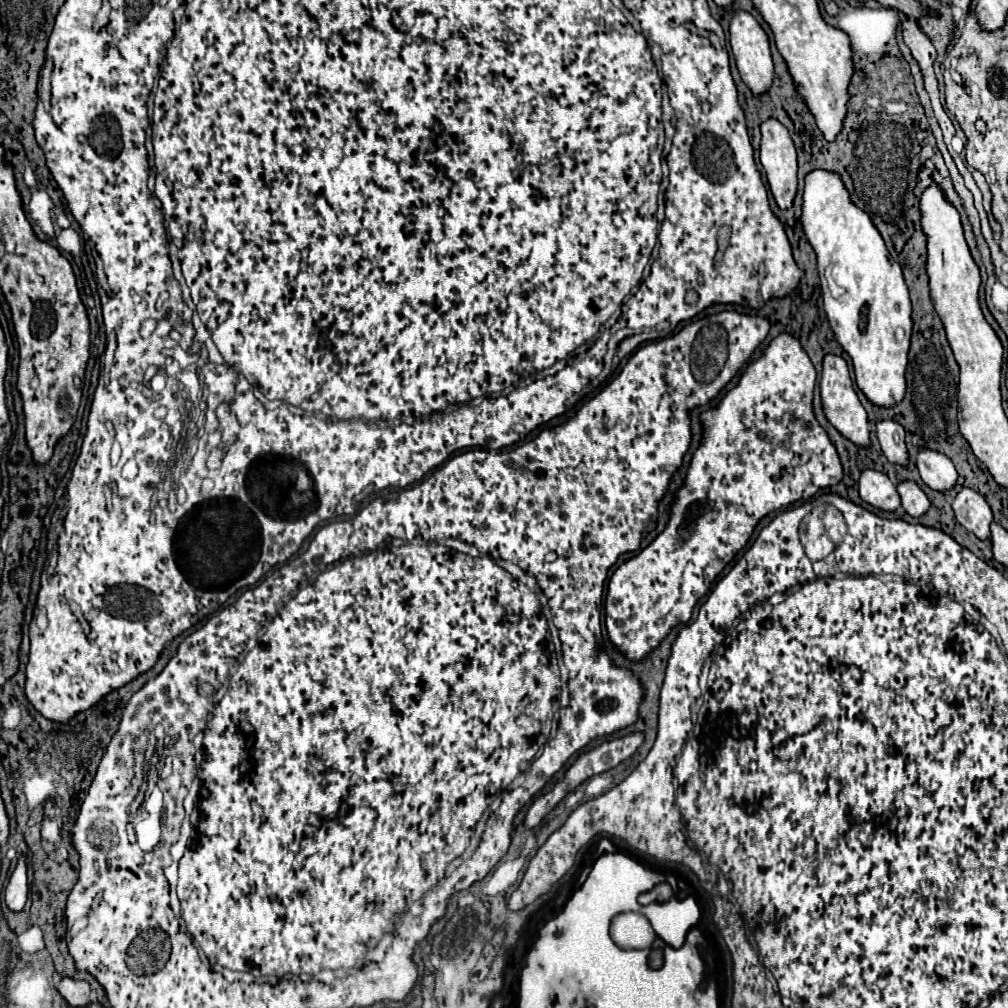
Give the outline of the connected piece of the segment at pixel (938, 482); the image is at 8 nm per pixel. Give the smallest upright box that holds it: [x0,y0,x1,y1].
[916,450,958,492]

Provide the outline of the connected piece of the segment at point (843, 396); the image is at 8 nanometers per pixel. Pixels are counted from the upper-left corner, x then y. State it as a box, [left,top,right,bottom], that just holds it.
[820,354,870,446]

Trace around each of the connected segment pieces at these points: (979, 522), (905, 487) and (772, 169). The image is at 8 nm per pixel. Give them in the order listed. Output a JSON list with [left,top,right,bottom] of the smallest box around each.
[[952,488,992,540],[898,482,930,518],[760,120,798,210]]

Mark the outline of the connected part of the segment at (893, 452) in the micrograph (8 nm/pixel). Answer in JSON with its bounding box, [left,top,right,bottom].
[876,420,908,466]

